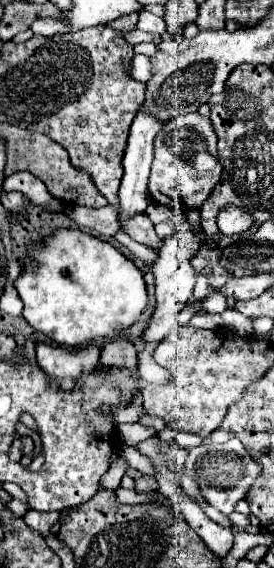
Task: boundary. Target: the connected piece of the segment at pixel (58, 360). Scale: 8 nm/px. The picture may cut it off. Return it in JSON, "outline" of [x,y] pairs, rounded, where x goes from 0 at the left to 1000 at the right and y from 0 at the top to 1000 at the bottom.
{"outline":[[[139,604],[131,629],[139,629],[146,650],[175,664],[190,664],[226,688],[263,688],[292,660],[314,660],[350,650],[365,636],[365,614],[350,607],[328,607],[314,614],[248,618],[226,611]]]}

